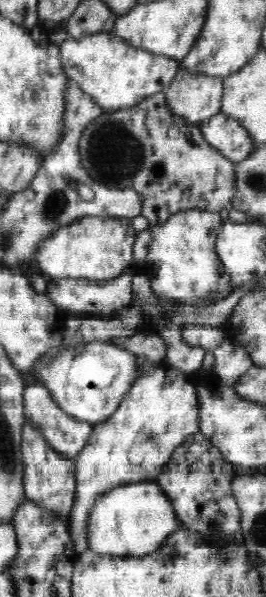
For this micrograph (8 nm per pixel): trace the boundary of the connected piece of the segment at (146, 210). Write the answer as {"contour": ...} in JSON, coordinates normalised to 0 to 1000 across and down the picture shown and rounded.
{"contour":[[[617,154],[564,159],[541,166],[534,173],[496,179],[444,183],[444,186],[429,188],[387,188],[380,196],[353,199],[346,206],[331,209],[331,214],[316,216],[293,240],[293,253],[301,255],[316,283],[338,291],[346,300],[406,312],[410,315],[489,317],[508,320],[515,330],[526,330],[530,360],[556,369],[560,380],[609,377],[628,372],[632,365],[688,353],[759,352],[823,357],[835,350],[865,353],[865,350],[876,348],[872,333],[883,320],[880,315],[887,313],[887,281],[880,281],[880,271],[865,270],[853,263],[842,263],[842,260],[835,260],[808,246],[797,246],[778,235],[763,231],[752,213],[729,208],[711,208],[692,198],[677,198],[669,193],[650,191],[628,178]]]}

